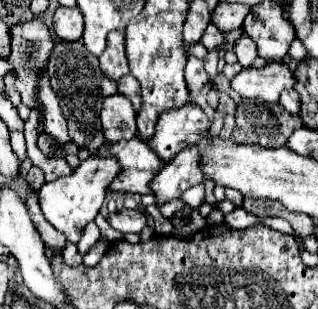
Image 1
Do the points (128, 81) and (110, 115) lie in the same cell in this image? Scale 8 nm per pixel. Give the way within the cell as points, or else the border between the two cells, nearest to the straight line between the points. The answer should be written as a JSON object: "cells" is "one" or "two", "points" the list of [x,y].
{"cells":"two","points":[[118,92],[128,97],[128,99],[132,102],[134,111],[137,114]]}

